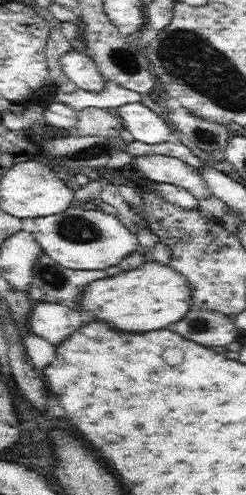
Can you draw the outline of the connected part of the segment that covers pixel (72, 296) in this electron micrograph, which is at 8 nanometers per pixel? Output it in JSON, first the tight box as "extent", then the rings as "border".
{"extent":[28,253,106,303],"border":[[[42,253],[34,263],[28,297],[32,302],[74,303],[80,301],[88,283],[104,277],[106,271],[68,269]]]}

